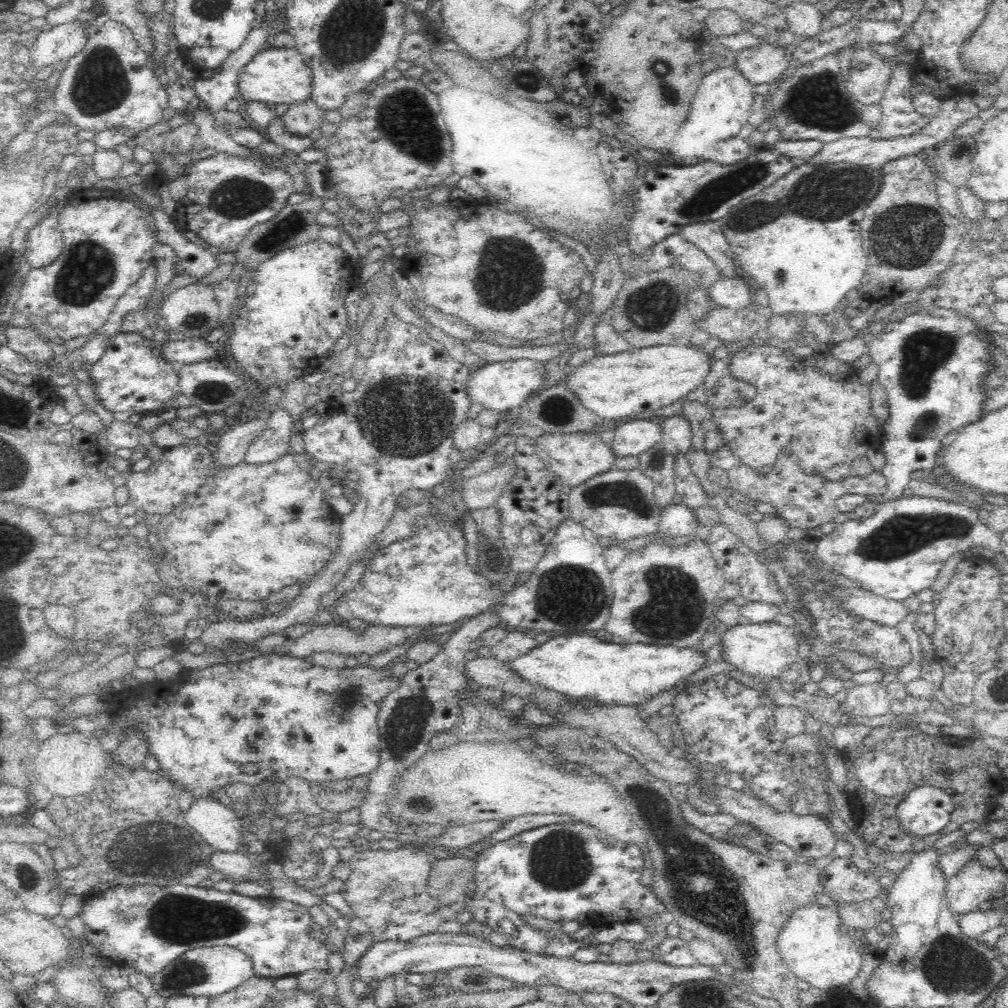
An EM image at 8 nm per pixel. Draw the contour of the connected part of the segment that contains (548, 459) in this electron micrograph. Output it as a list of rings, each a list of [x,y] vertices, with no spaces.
[[[545,432],[533,439],[536,443],[536,455],[551,471],[555,472],[566,488],[573,488],[614,468],[616,455],[610,448],[608,438],[598,433],[566,434]]]

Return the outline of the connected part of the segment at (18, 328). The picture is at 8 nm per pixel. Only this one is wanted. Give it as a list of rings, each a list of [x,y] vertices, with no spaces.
[[[11,323],[6,326],[5,334],[7,345],[30,362],[52,360],[59,351],[53,344],[43,341],[38,331],[30,325]]]

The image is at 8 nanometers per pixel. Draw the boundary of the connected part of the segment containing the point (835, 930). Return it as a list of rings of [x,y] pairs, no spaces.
[[[818,902],[794,910],[781,928],[776,945],[784,964],[800,978],[800,982],[810,982],[808,987],[830,993],[848,986],[860,972],[865,956],[850,934],[852,932],[844,927],[836,908]]]

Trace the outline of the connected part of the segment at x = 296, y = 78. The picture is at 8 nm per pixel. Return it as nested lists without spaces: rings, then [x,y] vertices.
[[[266,46],[238,73],[237,90],[244,100],[268,104],[298,104],[311,96],[313,70],[296,47],[283,49]]]

